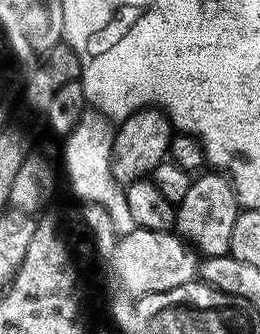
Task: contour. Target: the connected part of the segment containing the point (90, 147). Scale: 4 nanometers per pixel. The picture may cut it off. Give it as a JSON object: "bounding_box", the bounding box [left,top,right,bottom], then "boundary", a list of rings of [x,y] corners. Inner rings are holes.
{"bounding_box":[61,113,136,236],"boundary":[[[84,113],[81,121],[77,121],[77,129],[65,136],[62,143],[61,171],[65,176],[65,183],[71,186],[71,191],[80,199],[80,204],[94,205],[113,213],[115,229],[120,236],[133,233],[136,225],[129,214],[129,204],[125,201],[127,192],[124,184],[115,178],[111,168],[111,150],[115,144],[112,120],[98,113]]]}

